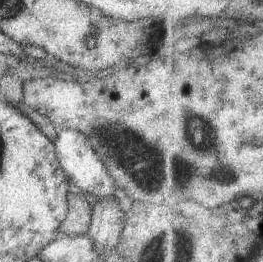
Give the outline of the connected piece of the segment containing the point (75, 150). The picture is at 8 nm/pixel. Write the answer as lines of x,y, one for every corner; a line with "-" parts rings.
58,128
54,144
61,167
81,188
82,194
90,192
97,199
115,198
115,180
86,136
79,130

